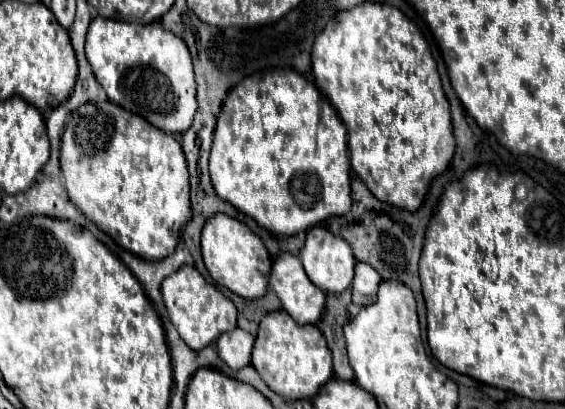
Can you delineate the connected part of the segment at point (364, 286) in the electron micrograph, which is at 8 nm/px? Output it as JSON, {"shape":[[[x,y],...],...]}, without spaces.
{"shape":[[[367,263],[355,265],[353,279],[353,303],[355,305],[371,305],[377,299],[377,287],[381,283],[381,275]]]}

